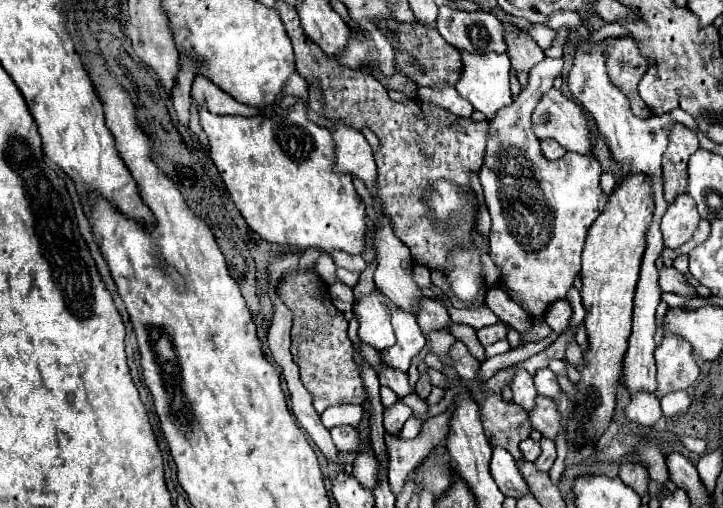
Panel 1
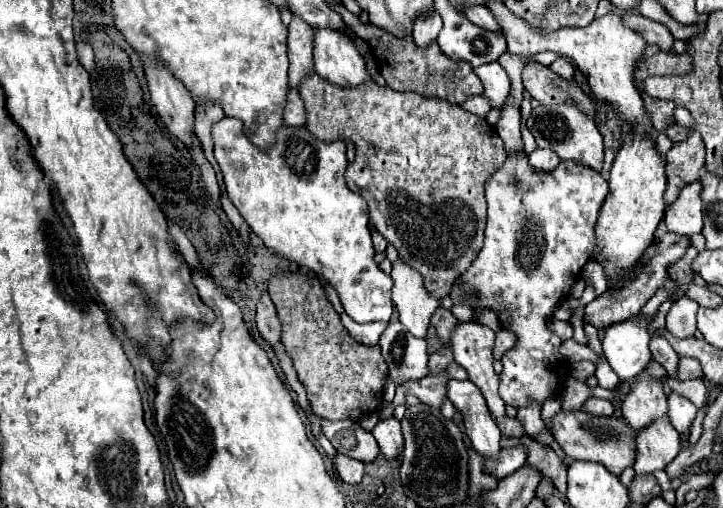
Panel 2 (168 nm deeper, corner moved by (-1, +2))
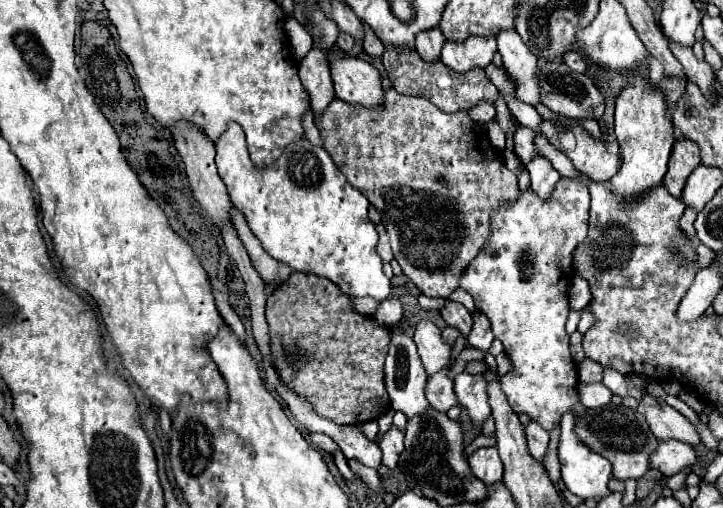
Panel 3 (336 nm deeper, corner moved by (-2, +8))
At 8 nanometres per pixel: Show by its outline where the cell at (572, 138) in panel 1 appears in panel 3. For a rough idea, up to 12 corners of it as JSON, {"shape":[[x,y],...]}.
{"shape":[[575,118],[543,120],[543,136],[593,182],[621,164]]}

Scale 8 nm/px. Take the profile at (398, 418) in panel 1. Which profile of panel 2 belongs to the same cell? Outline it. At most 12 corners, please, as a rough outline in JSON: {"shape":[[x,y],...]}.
{"shape":[[396,418],[378,420],[372,434],[386,460],[404,448]]}

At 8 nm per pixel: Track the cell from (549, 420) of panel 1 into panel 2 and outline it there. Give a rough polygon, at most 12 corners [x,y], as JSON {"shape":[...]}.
{"shape":[[554,416],[552,434],[572,460],[616,476],[636,462],[636,432],[622,416]]}

